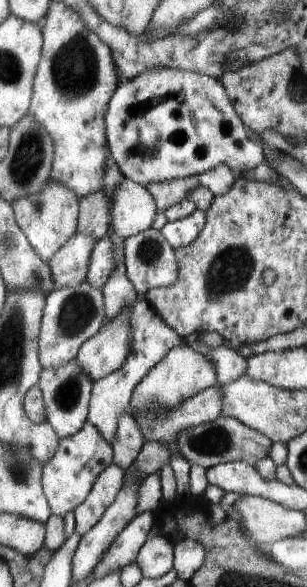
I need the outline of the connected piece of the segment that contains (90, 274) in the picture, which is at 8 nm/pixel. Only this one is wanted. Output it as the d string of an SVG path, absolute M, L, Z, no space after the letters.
M108 235L94 244L89 257L86 282L98 289L102 289L102 286L106 285L114 267L112 254L112 244Z

